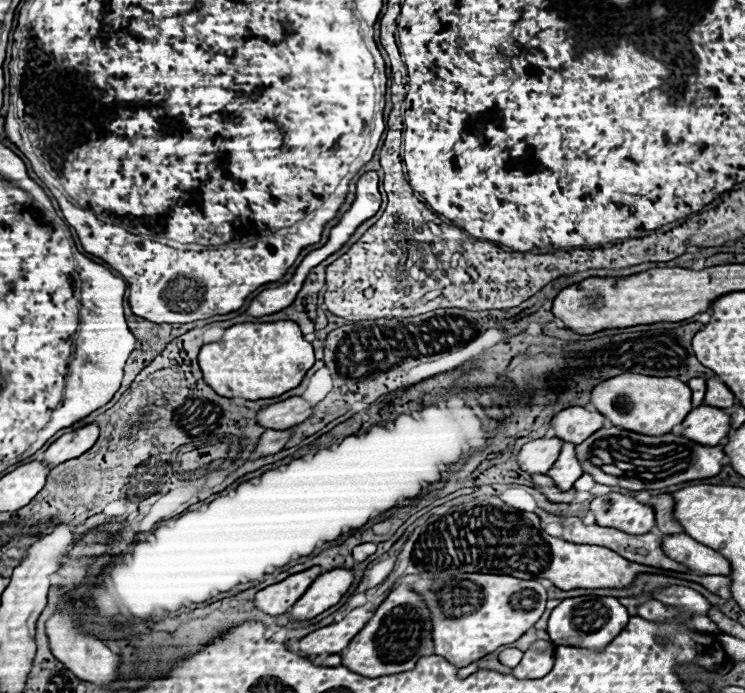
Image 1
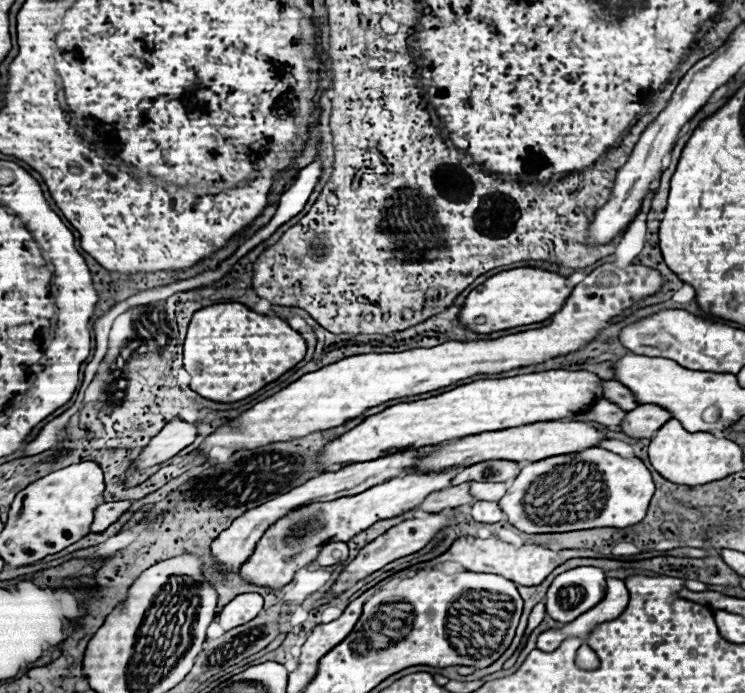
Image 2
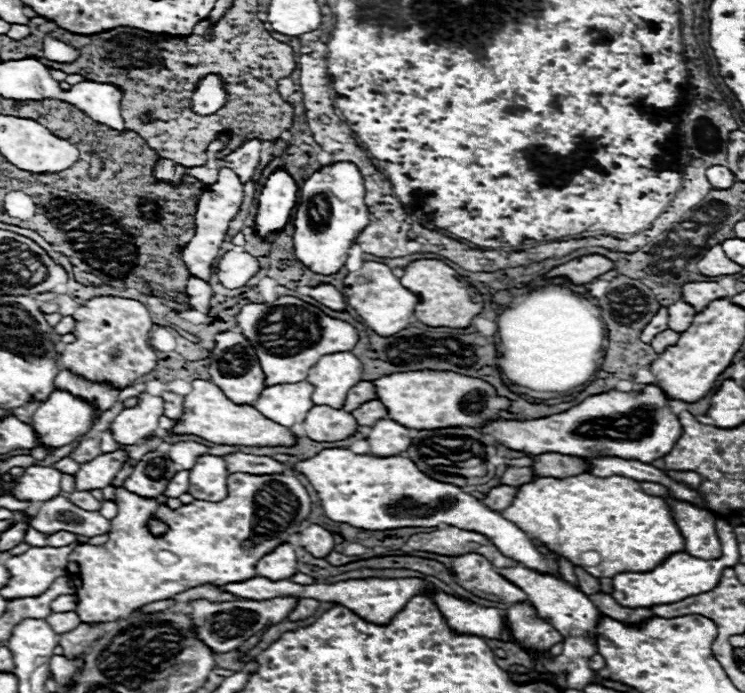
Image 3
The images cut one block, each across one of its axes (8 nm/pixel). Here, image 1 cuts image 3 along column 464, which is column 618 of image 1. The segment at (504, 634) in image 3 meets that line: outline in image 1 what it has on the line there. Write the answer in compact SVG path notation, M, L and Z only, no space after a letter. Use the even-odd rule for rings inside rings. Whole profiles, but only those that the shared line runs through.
M578 596L566 598L548 620L548 634L556 646L578 646L578 648L604 648L612 642L628 624L626 608L610 596Z

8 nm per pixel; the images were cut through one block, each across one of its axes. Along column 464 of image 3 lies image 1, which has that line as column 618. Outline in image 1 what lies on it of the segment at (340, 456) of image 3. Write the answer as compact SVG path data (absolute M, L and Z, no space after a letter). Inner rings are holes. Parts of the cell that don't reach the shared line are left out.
M610 492L592 500L590 510L596 516L596 524L616 528L626 534L648 534L654 526L652 506L636 502L632 496Z

